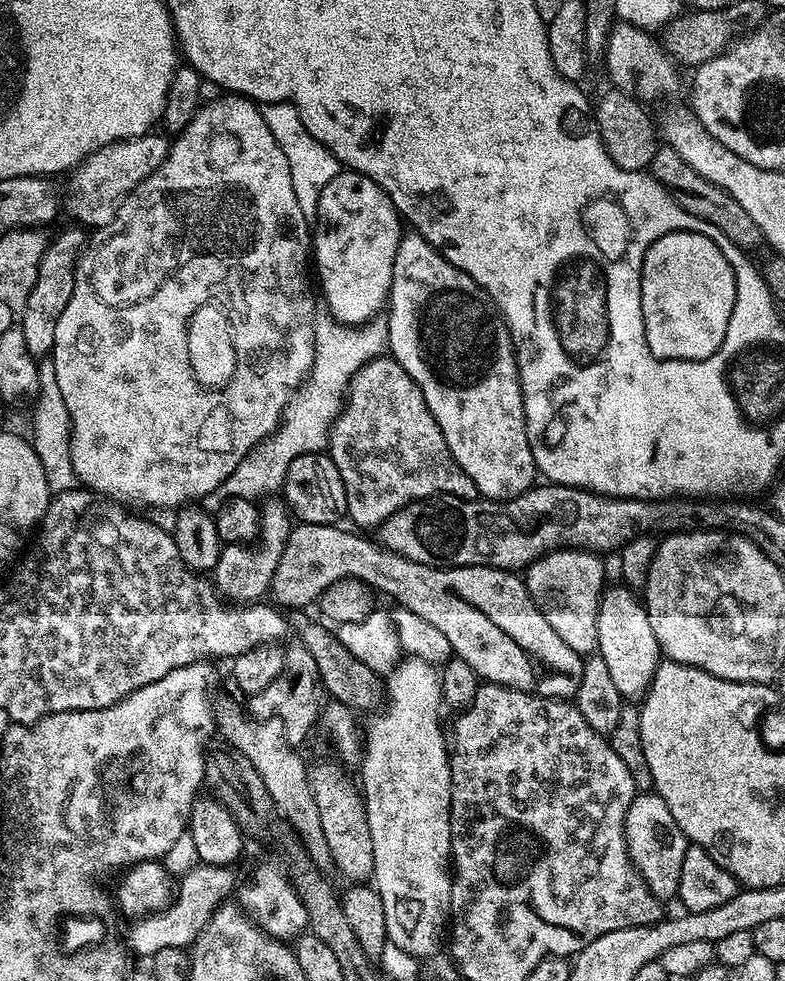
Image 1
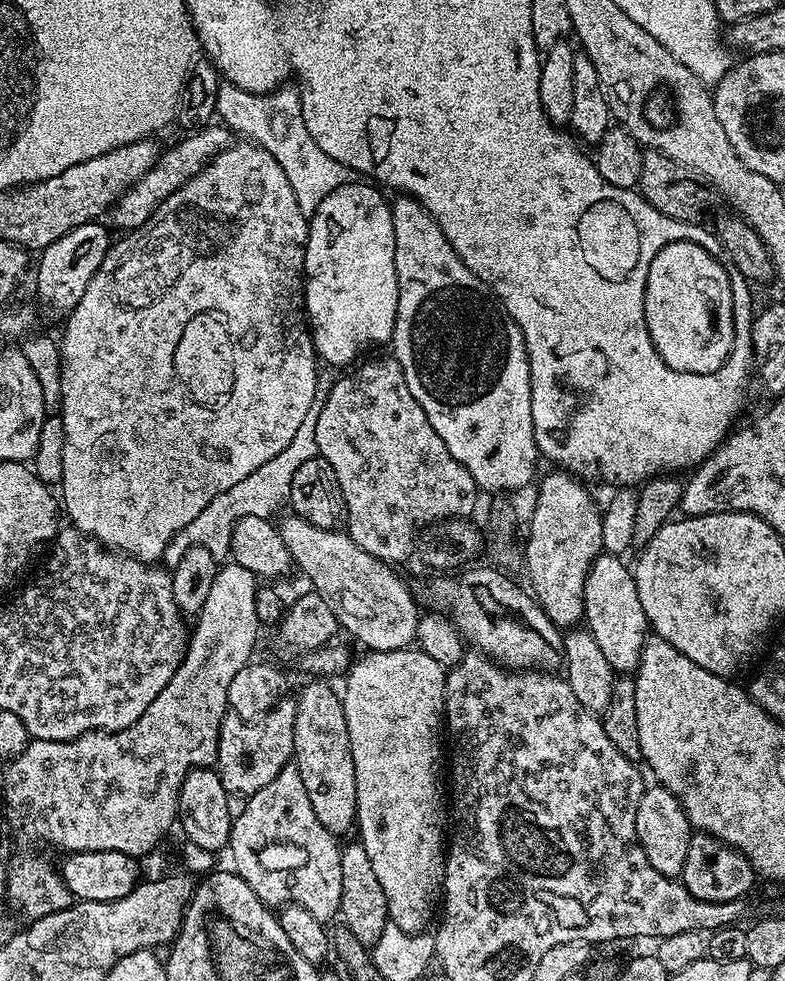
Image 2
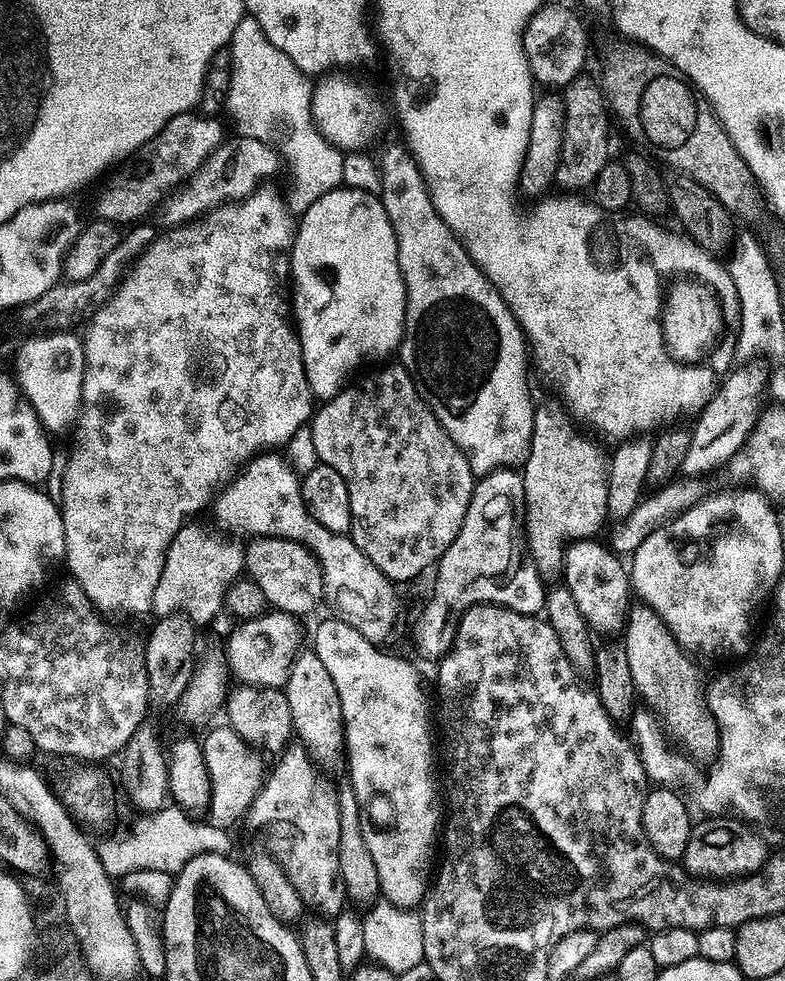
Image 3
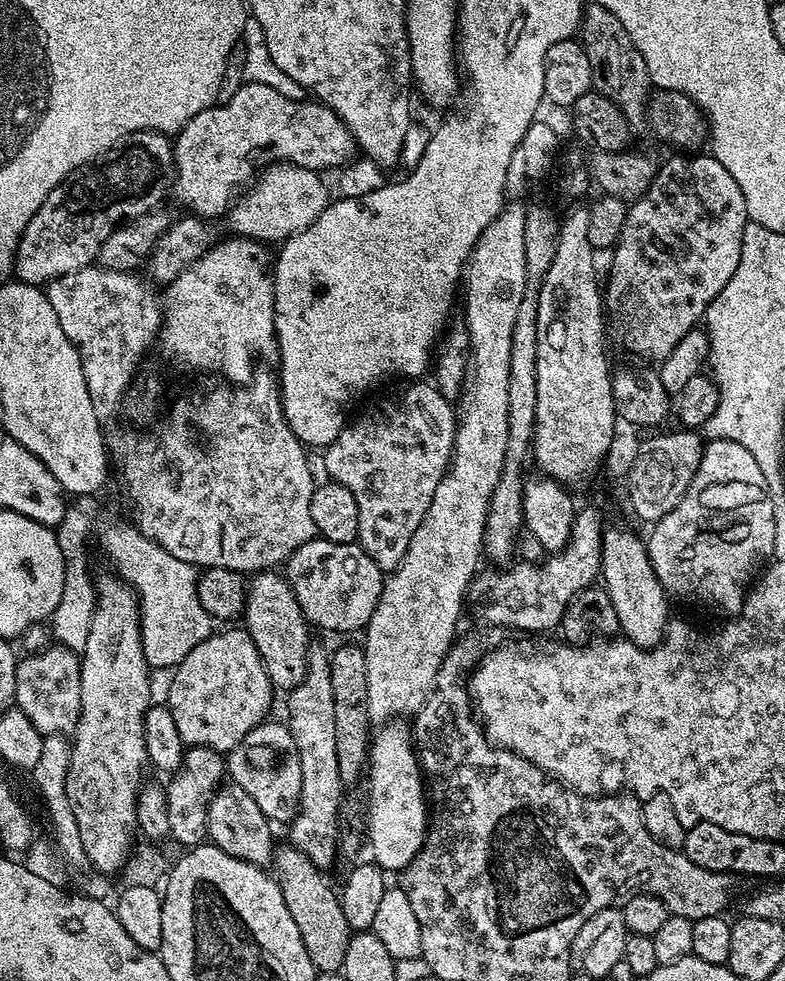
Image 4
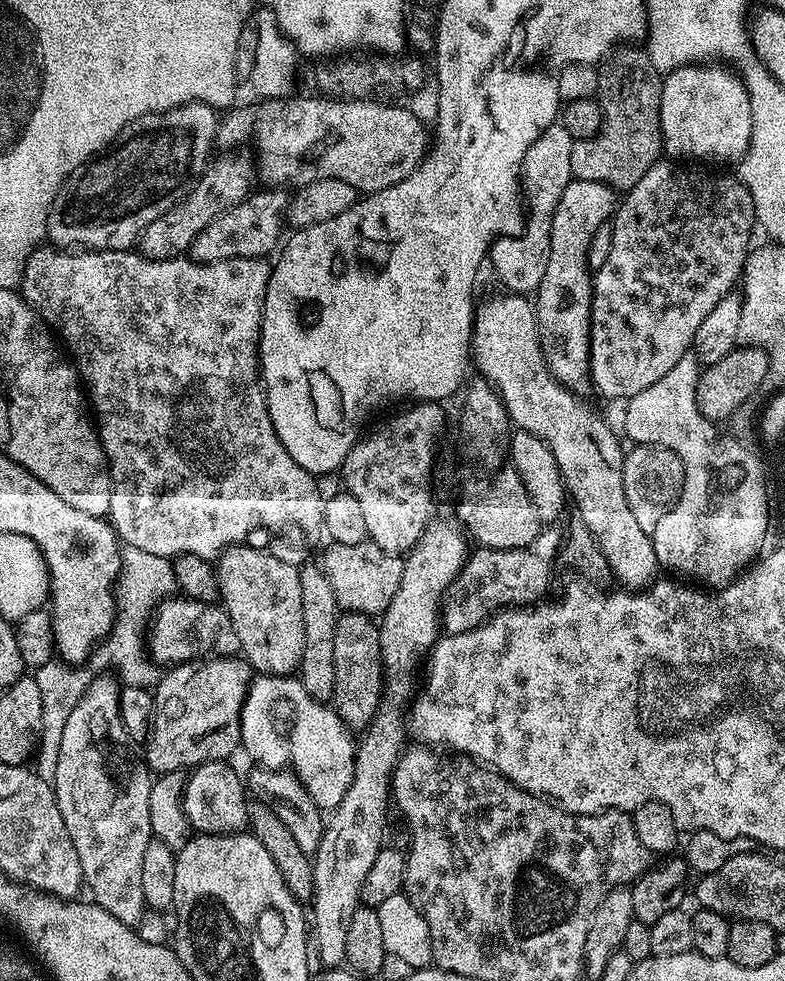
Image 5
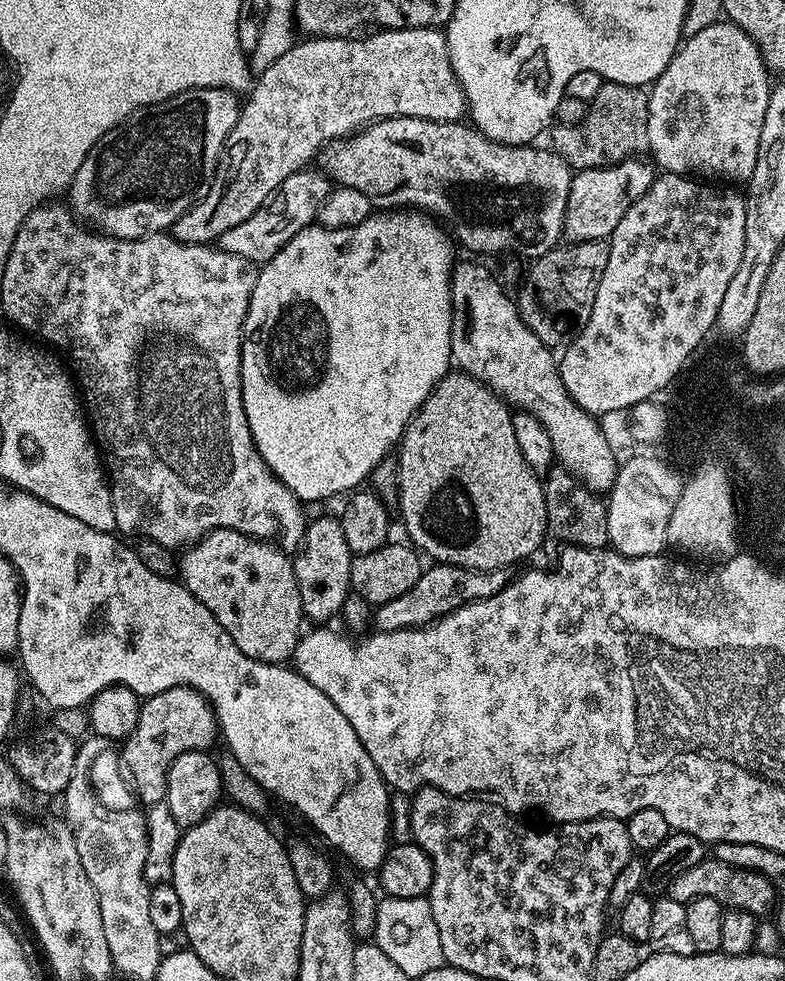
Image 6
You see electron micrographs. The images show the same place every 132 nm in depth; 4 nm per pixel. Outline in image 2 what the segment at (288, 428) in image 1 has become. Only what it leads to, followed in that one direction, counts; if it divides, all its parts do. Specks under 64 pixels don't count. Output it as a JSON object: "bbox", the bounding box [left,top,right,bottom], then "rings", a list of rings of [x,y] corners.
{"bbox":[169,404,320,560],"rings":[[[312,404],[306,418],[302,418],[302,426],[298,426],[298,434],[294,434],[294,438],[290,438],[290,446],[286,446],[286,450],[282,450],[282,454],[278,454],[274,458],[270,458],[270,462],[258,466],[258,470],[254,470],[254,474],[246,474],[246,478],[242,478],[242,482],[238,482],[238,486],[230,486],[230,490],[218,494],[218,498],[214,498],[214,502],[210,502],[210,506],[206,506],[206,510],[202,510],[202,514],[198,514],[198,518],[194,518],[194,522],[187,524],[180,531],[180,540],[176,540],[176,544],[169,542],[172,545],[172,560],[180,560],[188,548],[205,548],[217,558],[227,557],[232,551],[232,531],[237,520],[247,516],[275,517],[276,510],[288,504],[290,482],[294,482],[294,474],[297,472],[298,466],[302,466],[302,462],[310,462],[310,458],[314,458],[318,454],[316,451],[316,423],[319,413],[320,404]]]}

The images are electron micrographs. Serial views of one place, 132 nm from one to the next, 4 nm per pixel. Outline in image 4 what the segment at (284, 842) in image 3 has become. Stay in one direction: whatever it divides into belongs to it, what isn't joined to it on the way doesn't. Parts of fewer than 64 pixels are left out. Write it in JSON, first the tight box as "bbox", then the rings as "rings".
{"bbox":[286,642,346,870],"rings":[[[316,642],[308,645],[308,669],[306,678],[298,682],[288,693],[288,717],[286,723],[298,746],[302,762],[302,794],[300,806],[290,821],[292,836],[290,843],[321,870],[336,860],[336,851],[342,848],[342,827],[340,828],[340,795],[346,787],[339,780],[336,736],[334,734],[334,695],[331,686],[330,652]]]}

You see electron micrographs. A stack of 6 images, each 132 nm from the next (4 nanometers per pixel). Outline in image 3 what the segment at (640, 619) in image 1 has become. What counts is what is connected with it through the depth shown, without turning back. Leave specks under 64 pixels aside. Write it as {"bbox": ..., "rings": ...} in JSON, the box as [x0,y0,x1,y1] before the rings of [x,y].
{"bbox":[562,538,630,633],"rings":[[[596,538],[574,540],[565,547],[562,580],[572,592],[582,618],[590,629],[619,633],[630,607],[630,572],[627,567],[616,568],[617,557],[598,541]]]}

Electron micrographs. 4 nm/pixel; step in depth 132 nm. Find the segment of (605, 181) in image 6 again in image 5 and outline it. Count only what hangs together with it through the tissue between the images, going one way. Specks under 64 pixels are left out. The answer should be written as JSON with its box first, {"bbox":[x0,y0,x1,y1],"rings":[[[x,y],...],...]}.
{"bbox":[534,179,618,388],"rings":[[[571,179],[554,210],[550,226],[549,262],[539,273],[540,289],[534,295],[536,325],[549,374],[565,388],[588,388],[588,327],[592,325],[593,275],[588,267],[588,247],[592,236],[611,221],[618,196],[602,182]]]}

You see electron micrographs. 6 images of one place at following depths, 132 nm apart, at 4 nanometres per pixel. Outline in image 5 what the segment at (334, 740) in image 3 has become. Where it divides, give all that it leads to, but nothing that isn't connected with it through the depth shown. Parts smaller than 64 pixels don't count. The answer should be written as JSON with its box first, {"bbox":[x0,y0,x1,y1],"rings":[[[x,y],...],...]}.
{"bbox":[215,543,304,676],"rings":[[[247,543],[233,544],[225,552],[221,552],[215,561],[219,603],[228,613],[230,622],[234,626],[234,634],[238,634],[243,659],[247,660],[257,673],[265,676],[293,675],[299,669],[304,645],[300,568],[292,565],[288,560],[279,560],[268,552],[259,552],[256,548],[248,547]]]}

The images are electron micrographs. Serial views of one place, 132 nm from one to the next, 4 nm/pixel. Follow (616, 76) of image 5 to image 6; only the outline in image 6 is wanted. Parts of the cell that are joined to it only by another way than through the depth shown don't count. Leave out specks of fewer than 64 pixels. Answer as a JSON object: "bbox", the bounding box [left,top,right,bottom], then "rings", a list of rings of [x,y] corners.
{"bbox":[551,82,648,170],"rings":[[[605,82],[588,104],[588,113],[581,124],[556,124],[551,129],[551,151],[561,156],[573,170],[609,168],[647,153],[648,97],[644,88]]]}

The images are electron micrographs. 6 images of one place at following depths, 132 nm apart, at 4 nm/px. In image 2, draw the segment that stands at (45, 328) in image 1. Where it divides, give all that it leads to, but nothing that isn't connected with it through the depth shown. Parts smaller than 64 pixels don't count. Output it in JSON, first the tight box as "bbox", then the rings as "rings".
{"bbox":[36,222,110,314],"rings":[[[89,222],[74,226],[74,230],[62,234],[62,238],[42,249],[40,261],[36,264],[36,292],[42,303],[57,308],[61,314],[67,314],[74,306],[78,306],[90,278],[98,266],[102,266],[102,258],[106,258],[110,247],[108,232],[102,225],[100,222]]]}

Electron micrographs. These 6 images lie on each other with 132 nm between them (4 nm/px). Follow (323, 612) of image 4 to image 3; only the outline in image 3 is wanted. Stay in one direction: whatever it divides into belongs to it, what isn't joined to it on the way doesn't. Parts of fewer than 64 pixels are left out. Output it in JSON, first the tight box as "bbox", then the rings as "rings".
{"bbox":[244,536,325,618],"rings":[[[261,536],[253,539],[244,553],[246,576],[258,584],[267,603],[275,611],[289,612],[291,616],[305,618],[325,599],[324,572],[314,553],[298,542]]]}

